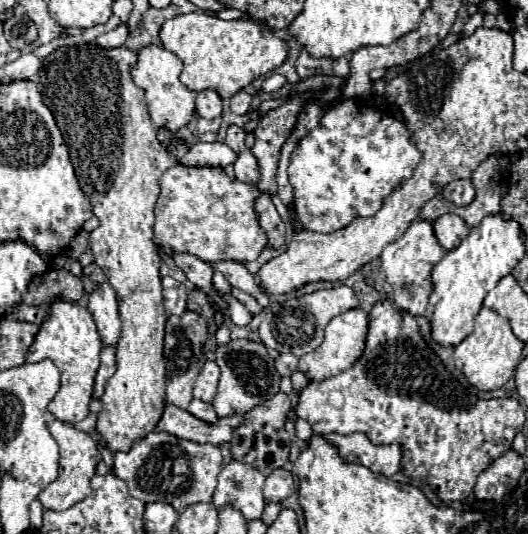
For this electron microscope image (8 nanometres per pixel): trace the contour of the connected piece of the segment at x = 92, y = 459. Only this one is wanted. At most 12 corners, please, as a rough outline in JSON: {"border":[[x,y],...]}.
{"border":[[48,422],[60,446],[60,472],[38,500],[68,510],[84,500],[102,460],[90,434]]}

